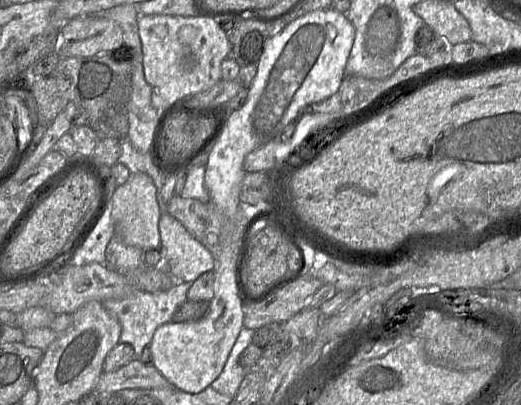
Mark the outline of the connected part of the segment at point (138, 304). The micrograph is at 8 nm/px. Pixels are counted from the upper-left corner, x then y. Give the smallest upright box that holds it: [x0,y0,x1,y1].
[102,282,192,360]

